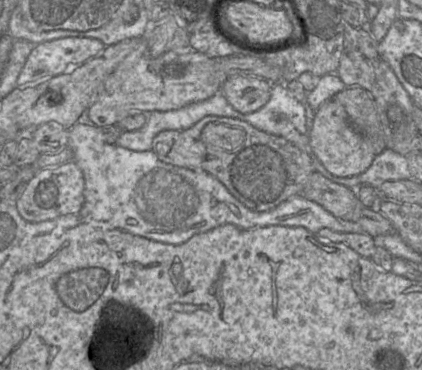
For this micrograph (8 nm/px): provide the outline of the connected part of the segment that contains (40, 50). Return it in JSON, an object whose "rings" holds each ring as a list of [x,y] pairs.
{"rings":[[[67,37],[35,45],[17,78],[17,86],[24,87],[44,79],[64,74],[98,55],[106,46],[98,39]]]}

